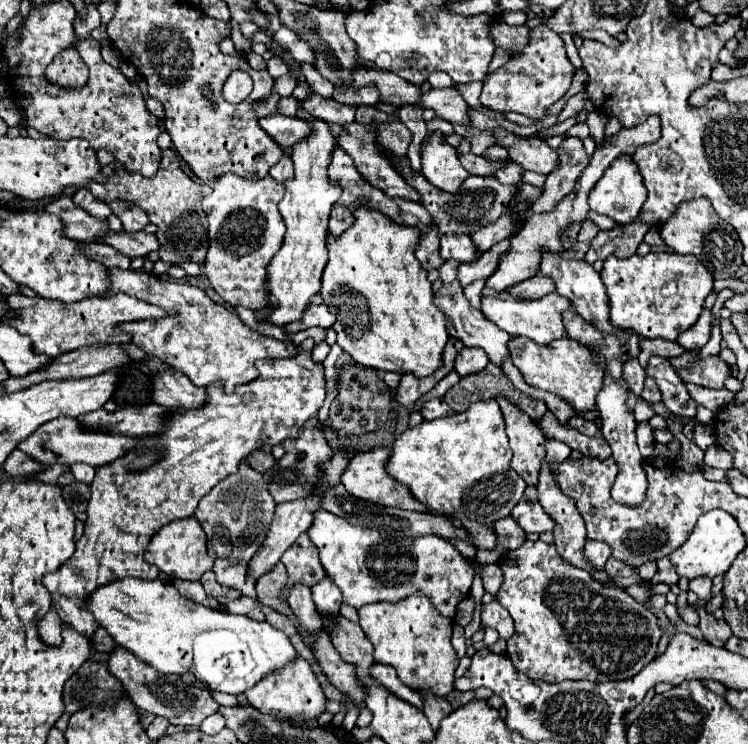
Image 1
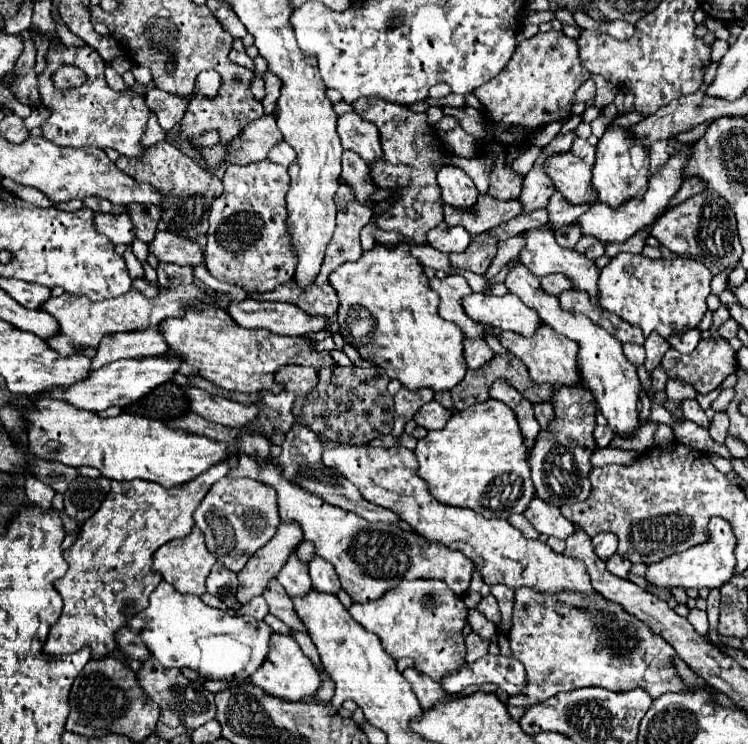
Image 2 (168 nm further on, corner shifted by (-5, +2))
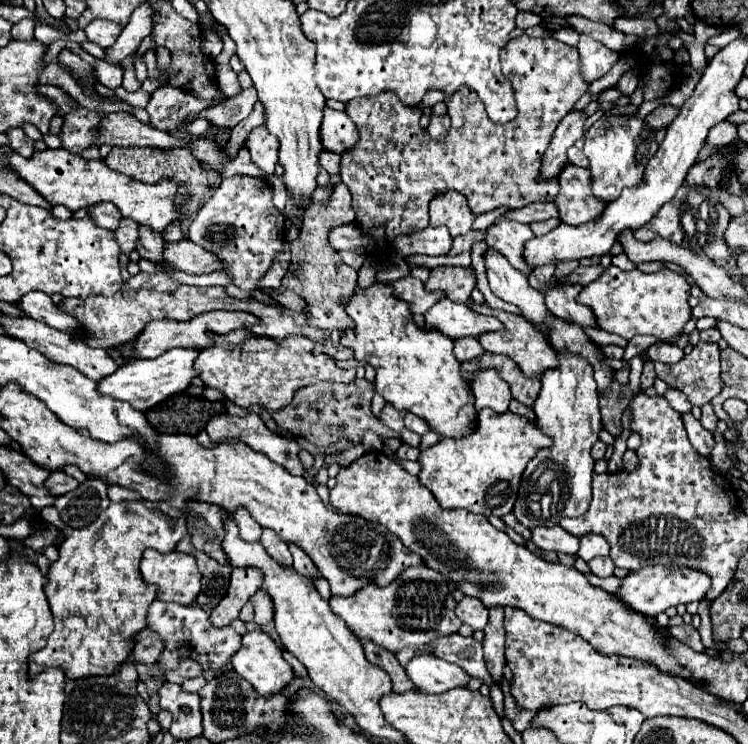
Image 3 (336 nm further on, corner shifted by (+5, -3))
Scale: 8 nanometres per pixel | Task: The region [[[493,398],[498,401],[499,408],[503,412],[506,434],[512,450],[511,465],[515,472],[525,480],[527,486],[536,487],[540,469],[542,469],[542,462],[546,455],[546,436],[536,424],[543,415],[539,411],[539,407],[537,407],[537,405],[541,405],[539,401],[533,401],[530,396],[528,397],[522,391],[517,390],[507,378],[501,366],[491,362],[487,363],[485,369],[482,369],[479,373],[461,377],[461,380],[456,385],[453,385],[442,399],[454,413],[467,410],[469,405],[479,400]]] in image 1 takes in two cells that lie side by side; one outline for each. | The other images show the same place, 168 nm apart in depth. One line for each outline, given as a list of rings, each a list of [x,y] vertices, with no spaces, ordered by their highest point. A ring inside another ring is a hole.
[[[487,363],[485,369],[479,373],[466,375],[453,385],[442,398],[452,412],[462,412],[468,409],[469,405],[479,400],[495,398],[497,394],[507,397],[517,408],[532,417],[532,421],[539,421],[543,415],[537,405],[539,401],[533,401],[531,397],[517,390],[513,383],[507,378],[501,366]]]
[[[497,394],[494,399],[498,401],[503,412],[506,434],[512,450],[511,465],[527,486],[536,487],[546,455],[546,436],[536,421],[532,421],[532,417],[517,408],[507,397]]]

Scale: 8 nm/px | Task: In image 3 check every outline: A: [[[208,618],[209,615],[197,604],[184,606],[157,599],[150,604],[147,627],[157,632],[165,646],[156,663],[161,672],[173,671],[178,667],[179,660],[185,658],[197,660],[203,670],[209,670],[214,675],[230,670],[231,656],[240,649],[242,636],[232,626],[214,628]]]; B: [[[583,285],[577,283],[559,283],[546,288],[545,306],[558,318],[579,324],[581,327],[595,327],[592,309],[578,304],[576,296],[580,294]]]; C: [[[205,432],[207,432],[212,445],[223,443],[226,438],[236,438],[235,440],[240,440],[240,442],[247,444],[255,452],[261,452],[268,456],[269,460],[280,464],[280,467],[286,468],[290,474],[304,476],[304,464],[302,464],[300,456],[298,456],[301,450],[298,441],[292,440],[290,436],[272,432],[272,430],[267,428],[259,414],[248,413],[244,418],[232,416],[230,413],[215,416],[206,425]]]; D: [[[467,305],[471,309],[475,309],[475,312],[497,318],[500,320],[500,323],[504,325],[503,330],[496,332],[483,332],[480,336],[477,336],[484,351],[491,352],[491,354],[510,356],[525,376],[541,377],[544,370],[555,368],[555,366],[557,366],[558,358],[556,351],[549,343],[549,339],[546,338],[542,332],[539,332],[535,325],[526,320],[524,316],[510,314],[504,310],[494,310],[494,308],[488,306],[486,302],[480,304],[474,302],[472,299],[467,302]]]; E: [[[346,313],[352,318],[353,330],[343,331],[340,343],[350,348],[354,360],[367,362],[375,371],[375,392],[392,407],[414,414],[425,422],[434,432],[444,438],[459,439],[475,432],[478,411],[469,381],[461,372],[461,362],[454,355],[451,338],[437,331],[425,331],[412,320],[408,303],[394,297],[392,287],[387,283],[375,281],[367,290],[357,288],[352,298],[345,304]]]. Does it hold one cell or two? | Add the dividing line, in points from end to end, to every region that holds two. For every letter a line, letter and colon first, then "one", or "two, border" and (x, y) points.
A: one
B: one
C: one
D: one
E: one

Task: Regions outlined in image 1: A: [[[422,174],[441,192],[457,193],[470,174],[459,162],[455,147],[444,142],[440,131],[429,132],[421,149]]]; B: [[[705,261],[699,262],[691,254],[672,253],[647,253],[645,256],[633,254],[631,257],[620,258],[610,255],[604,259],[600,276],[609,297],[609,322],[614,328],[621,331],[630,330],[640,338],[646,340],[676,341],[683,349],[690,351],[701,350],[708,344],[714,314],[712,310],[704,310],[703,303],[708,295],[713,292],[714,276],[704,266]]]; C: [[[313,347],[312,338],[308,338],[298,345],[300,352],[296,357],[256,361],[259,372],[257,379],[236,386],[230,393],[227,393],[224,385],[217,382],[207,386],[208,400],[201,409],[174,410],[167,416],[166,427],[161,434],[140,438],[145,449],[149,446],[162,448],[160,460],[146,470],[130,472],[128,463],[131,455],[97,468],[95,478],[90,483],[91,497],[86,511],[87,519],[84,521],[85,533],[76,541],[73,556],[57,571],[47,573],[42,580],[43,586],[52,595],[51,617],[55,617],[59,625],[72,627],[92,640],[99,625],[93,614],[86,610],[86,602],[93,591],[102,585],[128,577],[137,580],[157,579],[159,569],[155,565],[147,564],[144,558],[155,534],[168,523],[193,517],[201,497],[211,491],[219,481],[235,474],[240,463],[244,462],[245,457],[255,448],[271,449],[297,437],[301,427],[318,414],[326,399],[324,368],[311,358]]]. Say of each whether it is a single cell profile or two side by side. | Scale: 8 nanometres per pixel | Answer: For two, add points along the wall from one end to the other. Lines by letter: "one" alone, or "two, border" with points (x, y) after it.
A: one
B: two, border (703, 309), (694, 323), (676, 340)
C: one

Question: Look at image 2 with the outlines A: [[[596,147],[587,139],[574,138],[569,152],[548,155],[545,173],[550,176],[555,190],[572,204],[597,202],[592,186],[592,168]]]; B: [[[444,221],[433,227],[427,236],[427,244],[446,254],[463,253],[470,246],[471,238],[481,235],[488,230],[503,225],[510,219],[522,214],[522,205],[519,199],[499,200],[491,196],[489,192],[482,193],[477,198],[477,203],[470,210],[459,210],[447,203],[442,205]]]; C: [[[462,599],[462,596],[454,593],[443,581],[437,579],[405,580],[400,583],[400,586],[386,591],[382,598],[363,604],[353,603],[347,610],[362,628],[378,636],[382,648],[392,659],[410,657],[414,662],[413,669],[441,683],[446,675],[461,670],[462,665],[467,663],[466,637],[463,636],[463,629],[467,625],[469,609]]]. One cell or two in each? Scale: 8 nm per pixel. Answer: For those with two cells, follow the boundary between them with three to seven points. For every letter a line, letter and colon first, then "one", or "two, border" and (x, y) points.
A: two, border (568, 152), (571, 152), (592, 166)
B: two, border (443, 222), (451, 225), (460, 224), (472, 236)
C: one

